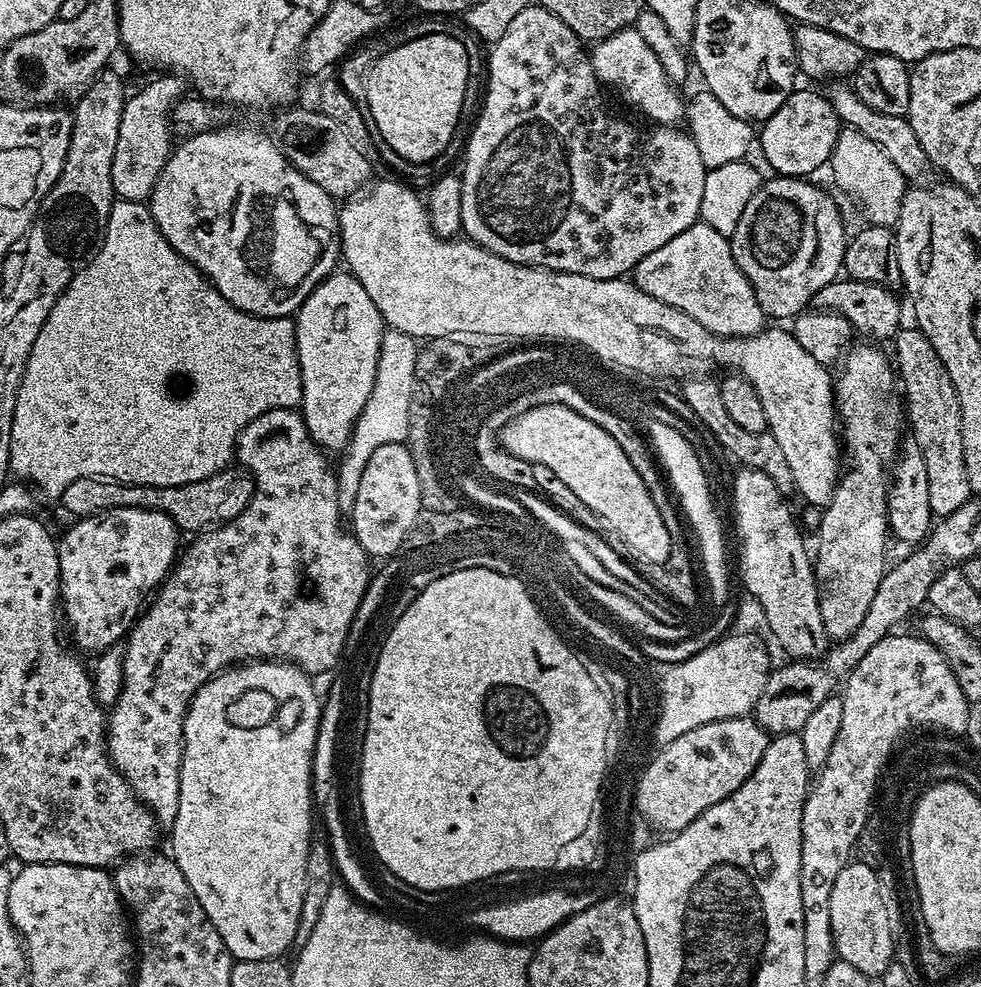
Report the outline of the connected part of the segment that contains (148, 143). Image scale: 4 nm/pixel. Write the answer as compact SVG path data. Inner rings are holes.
M156 78L125 101L117 146L114 146L112 185L121 200L147 201L174 147L170 127L172 109L185 95L185 85L176 78Z

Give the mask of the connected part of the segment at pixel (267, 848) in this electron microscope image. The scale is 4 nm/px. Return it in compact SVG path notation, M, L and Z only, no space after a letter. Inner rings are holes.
M245 662L207 680L188 703L184 719L184 753L180 763L180 789L178 790L178 818L170 829L172 849L170 855L178 870L190 882L194 898L206 910L210 922L218 930L222 942L236 960L275 960L283 957L288 947L293 947L302 914L302 898L306 894L306 862L314 839L312 833L312 754L315 750L316 732L319 730L322 700L316 697L313 677L296 665L287 662Z

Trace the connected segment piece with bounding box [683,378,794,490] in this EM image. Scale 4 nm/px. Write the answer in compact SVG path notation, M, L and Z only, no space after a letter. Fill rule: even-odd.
M688 378L683 381L684 400L688 403L688 408L697 416L698 419L704 420L708 427L708 432L737 460L737 465L745 468L756 468L760 472L770 477L777 488L788 490L792 484L792 472L794 476L793 465L786 462L786 454L782 454L782 446L778 446L776 437L771 431L767 432L741 432L740 427L730 414L726 414L726 406L722 406L722 394L720 385L712 378Z

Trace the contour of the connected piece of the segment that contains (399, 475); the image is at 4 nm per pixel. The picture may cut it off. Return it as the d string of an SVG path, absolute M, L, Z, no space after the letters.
M407 443L391 444L374 450L370 463L362 474L358 498L350 517L350 531L370 558L395 557L409 532L420 519L418 473Z

